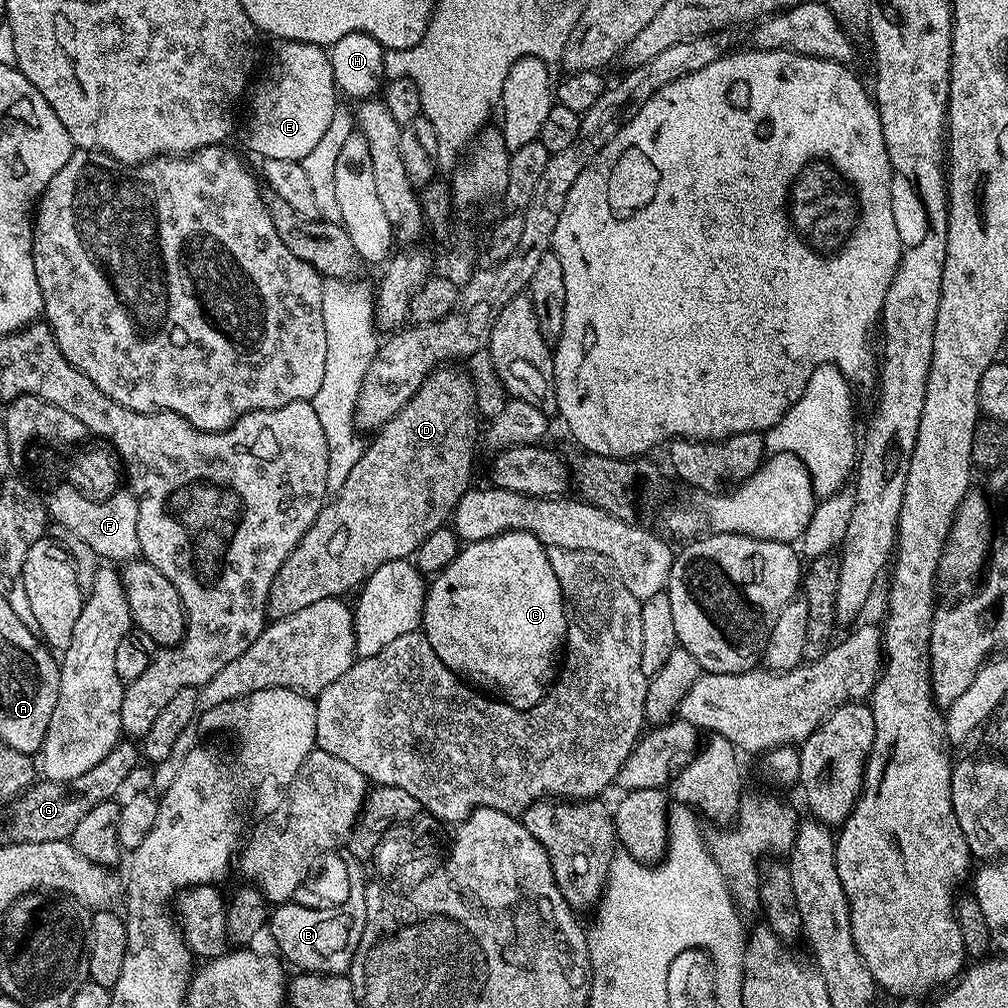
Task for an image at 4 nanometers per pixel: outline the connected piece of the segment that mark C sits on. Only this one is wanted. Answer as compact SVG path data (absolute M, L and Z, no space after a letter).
M503 532L494 538L486 538L473 544L465 543L457 551L455 558L441 572L435 573L427 585L424 593L422 634L430 642L434 654L438 654L438 658L442 658L442 662L451 672L455 672L457 676L477 689L491 694L500 703L509 704L523 712L541 704L558 675L558 669L562 664L562 653L565 651L568 639L568 619L564 613L564 595L562 586L558 586L554 566L548 557L548 548L529 532Z

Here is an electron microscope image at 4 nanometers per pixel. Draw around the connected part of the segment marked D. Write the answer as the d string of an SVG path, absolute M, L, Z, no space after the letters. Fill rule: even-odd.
M441 366L433 370L410 402L367 441L364 453L354 470L350 470L342 490L325 503L290 558L282 562L268 595L269 621L286 618L286 614L298 614L298 610L306 610L306 606L314 606L314 602L355 593L378 566L409 559L431 532L449 523L453 508L473 483L472 459L476 456L476 439L482 436L482 424L480 428L476 411L476 383L463 367L456 367L460 366Z

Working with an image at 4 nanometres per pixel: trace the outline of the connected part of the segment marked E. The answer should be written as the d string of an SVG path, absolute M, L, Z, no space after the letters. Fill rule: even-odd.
M285 40L272 56L264 77L251 89L252 101L248 104L248 117L244 120L244 144L260 158L286 158L304 161L314 146L322 139L322 134L330 127L330 120L338 105L338 89L334 82L334 70L330 66L328 52L319 44Z

